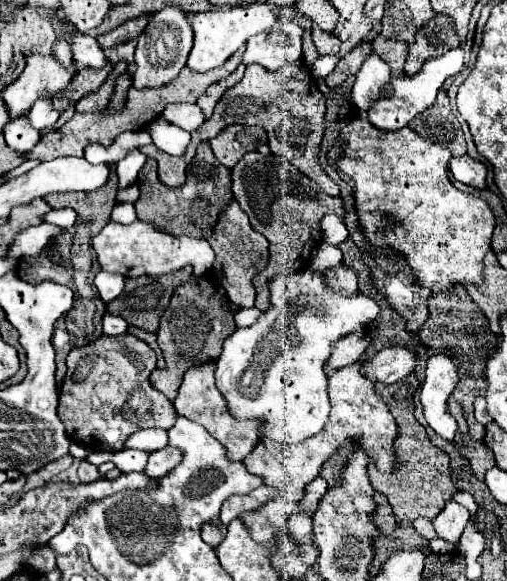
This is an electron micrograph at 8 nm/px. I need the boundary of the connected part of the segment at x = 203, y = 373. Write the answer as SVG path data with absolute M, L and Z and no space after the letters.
M214 360L210 364L198 366L198 368L188 368L186 376L182 380L182 386L178 390L178 396L172 404L174 404L174 408L180 416L186 416L188 420L194 420L194 422L202 424L220 444L224 444L228 460L240 462L258 444L258 424L254 420L234 420L226 412L226 400L222 398L222 394L214 386L214 370L216 370Z

